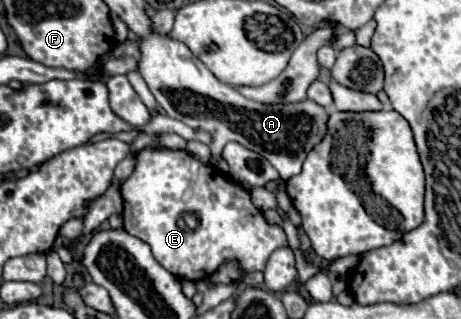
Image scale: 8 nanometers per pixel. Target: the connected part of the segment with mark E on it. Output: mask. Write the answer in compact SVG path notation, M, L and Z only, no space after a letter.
M143 150L137 156L133 174L123 182L123 224L125 230L147 242L153 250L153 258L171 274L185 276L189 280L207 280L219 266L237 260L243 272L263 272L267 260L275 248L287 248L287 236L281 226L269 224L261 210L249 208L251 194L239 182L227 180L229 174L217 172L219 168L207 166L185 150Z

